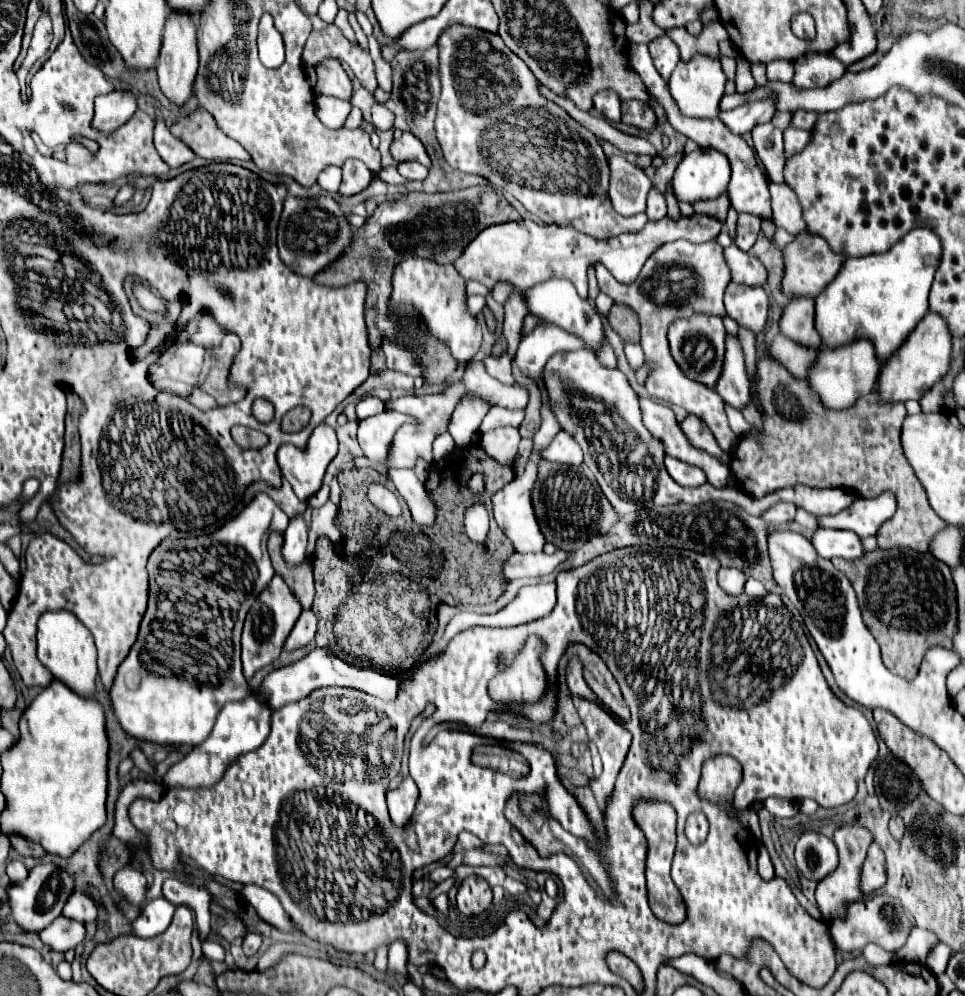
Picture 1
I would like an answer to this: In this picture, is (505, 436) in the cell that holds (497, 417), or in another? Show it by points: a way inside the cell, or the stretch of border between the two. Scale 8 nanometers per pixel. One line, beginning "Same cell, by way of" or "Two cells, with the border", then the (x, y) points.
Two cells, with the border (479, 444), (480, 435), (487, 433), (488, 431), (493, 431), (494, 429), (500, 427), (512, 426), (518, 428)

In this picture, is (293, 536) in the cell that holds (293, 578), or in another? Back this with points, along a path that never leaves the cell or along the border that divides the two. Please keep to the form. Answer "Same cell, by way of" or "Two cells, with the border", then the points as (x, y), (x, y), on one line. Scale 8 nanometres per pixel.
Two cells, with the border (283, 534), (281, 558), (285, 561), (285, 566), (289, 568), (299, 567), (308, 559)

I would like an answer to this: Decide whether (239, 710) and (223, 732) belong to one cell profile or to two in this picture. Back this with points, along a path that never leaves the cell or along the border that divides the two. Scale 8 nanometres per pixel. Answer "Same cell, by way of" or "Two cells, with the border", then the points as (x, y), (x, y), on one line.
Same cell, by way of (223, 717)

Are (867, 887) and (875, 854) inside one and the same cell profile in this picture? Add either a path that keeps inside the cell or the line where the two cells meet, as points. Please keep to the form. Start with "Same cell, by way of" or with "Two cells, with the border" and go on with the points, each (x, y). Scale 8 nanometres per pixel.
Same cell, by way of (878, 873)

